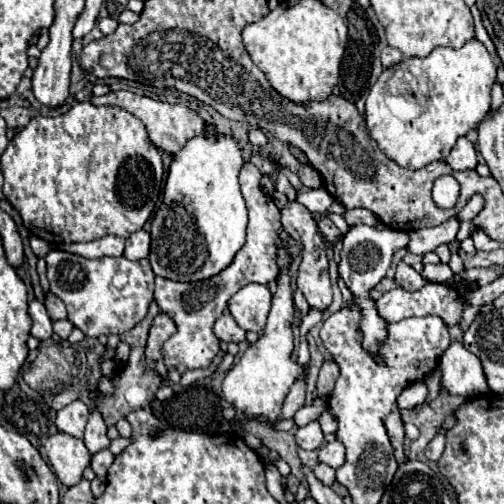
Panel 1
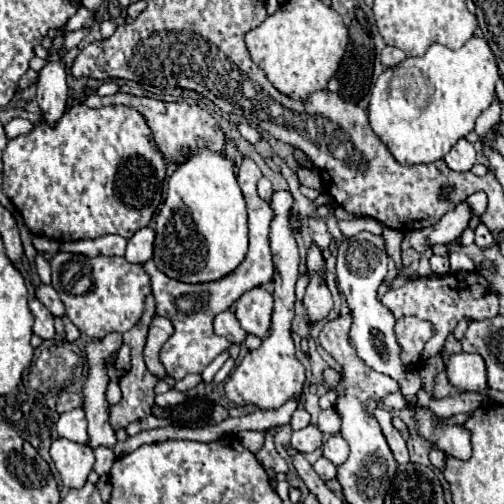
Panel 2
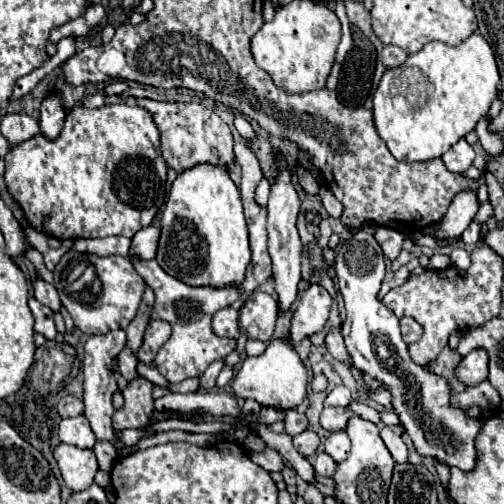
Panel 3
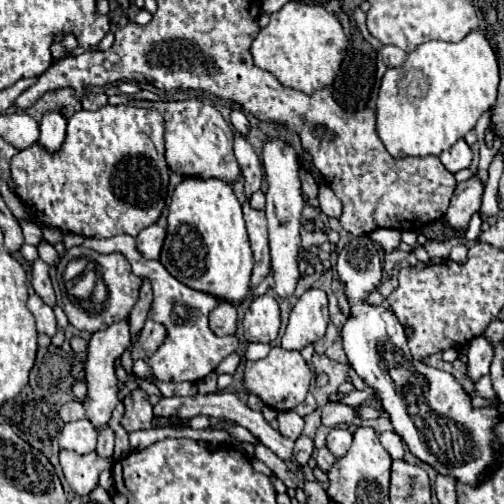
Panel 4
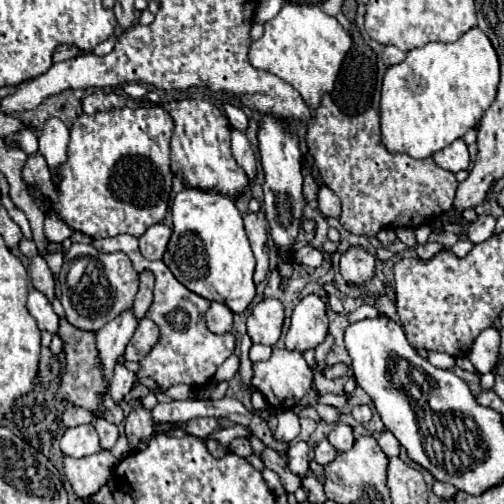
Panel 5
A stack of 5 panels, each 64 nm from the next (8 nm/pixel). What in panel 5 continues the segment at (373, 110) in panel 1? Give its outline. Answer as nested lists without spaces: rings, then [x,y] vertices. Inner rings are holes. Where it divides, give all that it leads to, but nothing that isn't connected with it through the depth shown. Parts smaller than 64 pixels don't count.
[[[470,28],[456,42],[442,44],[430,42],[422,48],[408,52],[406,60],[390,66],[382,82],[382,100],[380,100],[380,124],[382,124],[382,142],[390,152],[404,152],[412,158],[428,158],[434,152],[450,146],[454,140],[462,138],[470,128],[478,124],[484,110],[496,98],[496,84],[500,80],[500,62],[492,42],[480,28]]]

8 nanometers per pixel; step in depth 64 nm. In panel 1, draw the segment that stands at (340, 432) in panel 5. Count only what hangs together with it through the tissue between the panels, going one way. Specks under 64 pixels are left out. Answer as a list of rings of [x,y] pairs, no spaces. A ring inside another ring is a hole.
[[[332,440],[332,442],[326,442],[320,452],[318,452],[318,460],[332,466],[332,468],[338,468],[344,464],[346,460],[346,452],[344,452],[344,444],[340,444],[340,440]]]

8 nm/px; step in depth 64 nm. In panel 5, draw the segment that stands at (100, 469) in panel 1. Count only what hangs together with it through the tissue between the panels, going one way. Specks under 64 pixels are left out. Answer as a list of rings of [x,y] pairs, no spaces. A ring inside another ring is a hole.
[[[96,418],[94,420],[94,428],[96,428],[98,436],[100,436],[100,446],[104,450],[110,450],[116,444],[118,436],[120,436],[118,426],[112,424],[112,422],[108,422],[108,420],[104,420],[104,418]]]

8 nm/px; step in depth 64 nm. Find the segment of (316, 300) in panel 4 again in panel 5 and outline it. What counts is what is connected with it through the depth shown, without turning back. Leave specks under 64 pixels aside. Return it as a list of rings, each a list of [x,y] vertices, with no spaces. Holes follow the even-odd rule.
[[[306,296],[298,302],[292,312],[292,324],[286,334],[286,348],[288,350],[314,350],[318,344],[324,342],[328,334],[328,316],[326,304],[320,296]]]

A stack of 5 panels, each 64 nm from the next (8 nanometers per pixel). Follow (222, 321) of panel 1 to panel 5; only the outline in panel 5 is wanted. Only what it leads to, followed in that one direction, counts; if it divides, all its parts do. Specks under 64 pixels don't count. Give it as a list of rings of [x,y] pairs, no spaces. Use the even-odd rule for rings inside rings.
[[[212,302],[204,318],[206,318],[206,326],[208,326],[214,334],[226,334],[226,332],[230,332],[230,328],[232,328],[232,318],[234,318],[234,314],[232,314],[224,304]]]

